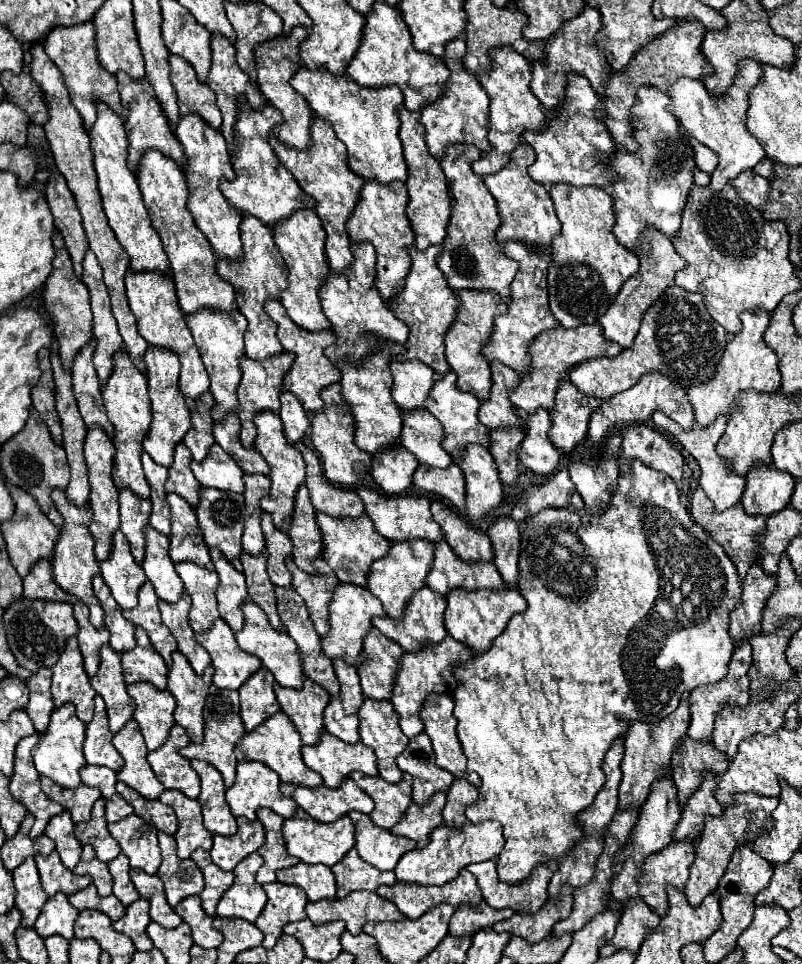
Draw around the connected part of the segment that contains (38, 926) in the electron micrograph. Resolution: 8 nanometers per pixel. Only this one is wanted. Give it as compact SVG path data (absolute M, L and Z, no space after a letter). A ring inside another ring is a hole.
M56 892L42 906L42 912L34 924L34 930L42 938L52 936L52 934L60 934L66 940L72 940L76 918L78 918L78 910L68 902L68 896L62 892Z

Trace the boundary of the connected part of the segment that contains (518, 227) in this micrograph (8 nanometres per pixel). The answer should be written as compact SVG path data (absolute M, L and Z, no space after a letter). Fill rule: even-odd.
M520 142L514 152L510 154L510 164L506 164L506 168L502 168L496 174L486 174L484 176L484 184L488 186L488 190L492 192L496 204L498 204L498 214L500 214L500 228L496 230L496 240L498 244L504 244L506 240L522 240L528 246L542 246L542 248L550 248L552 238L560 232L560 220L554 212L554 204L552 198L548 194L548 190L534 182L526 168L536 160L534 148L528 142Z

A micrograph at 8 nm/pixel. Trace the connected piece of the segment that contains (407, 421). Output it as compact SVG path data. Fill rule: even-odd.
M426 410L402 412L402 436L400 444L408 448L420 464L446 468L452 464L452 458L442 448L442 426Z

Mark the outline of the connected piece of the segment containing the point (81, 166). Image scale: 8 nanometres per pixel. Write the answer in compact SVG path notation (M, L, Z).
M34 44L30 48L30 54L32 54L30 76L42 88L44 104L48 106L48 114L50 114L48 122L44 124L44 132L46 132L46 138L48 138L50 148L54 152L56 166L64 174L64 178L68 182L68 188L72 190L72 194L76 198L78 210L82 214L82 224L84 224L84 230L86 230L86 236L88 236L88 244L90 244L92 252L96 254L96 258L98 258L98 262L100 262L100 266L104 270L104 284L106 284L110 300L112 300L112 314L114 314L114 318L118 322L118 330L120 330L120 336L124 340L126 352L128 352L130 360L136 364L136 368L146 372L144 370L146 366L144 366L142 358L144 358L148 342L136 330L136 318L134 318L134 314L128 308L126 290L124 290L124 274L128 270L128 254L124 252L124 248L116 240L112 228L108 226L108 218L104 214L100 192L98 192L98 184L96 184L96 172L94 172L94 164L92 164L92 150L90 150L90 142L88 142L88 134L86 134L82 116L72 106L68 90L66 90L66 86L62 82L62 74L56 68L56 64L46 56L44 46L42 44Z

